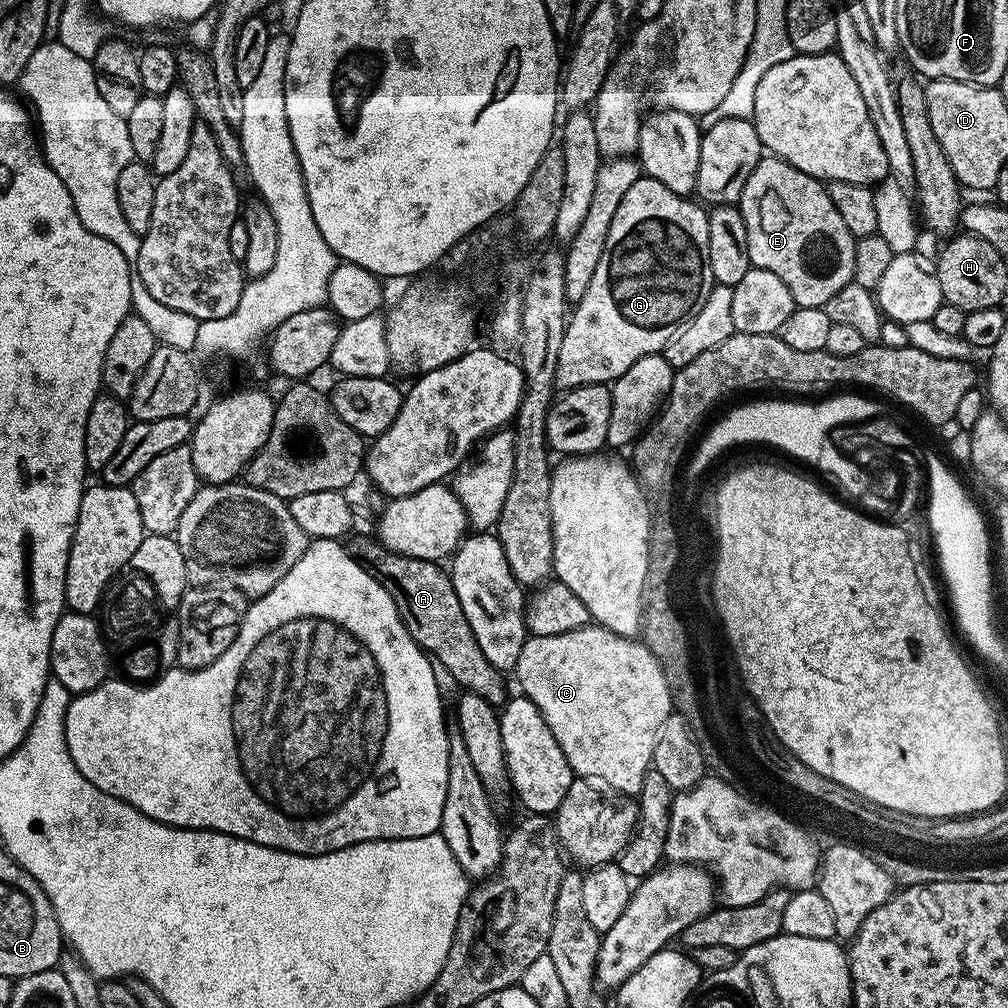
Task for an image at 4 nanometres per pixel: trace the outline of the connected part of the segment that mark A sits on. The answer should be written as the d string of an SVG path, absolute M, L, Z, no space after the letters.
M355 536L347 541L348 552L366 574L373 576L388 591L413 642L423 648L441 669L444 667L461 684L464 692L473 692L486 698L486 702L503 705L510 696L510 692L504 689L505 677L490 666L486 654L482 654L482 646L478 646L470 622L466 622L466 614L462 614L462 602L458 602L458 594L454 594L451 575L445 569L443 572L437 561L399 556L379 539Z

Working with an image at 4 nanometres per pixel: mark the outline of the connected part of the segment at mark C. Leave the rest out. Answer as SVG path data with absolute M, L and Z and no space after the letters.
M599 626L553 636L529 635L522 654L518 654L515 676L520 683L519 691L530 697L546 718L546 726L558 738L558 746L562 746L562 754L566 754L566 762L570 762L577 777L599 782L621 796L639 797L646 774L652 768L658 730L662 730L662 722L674 712L660 659L644 643L616 636Z

